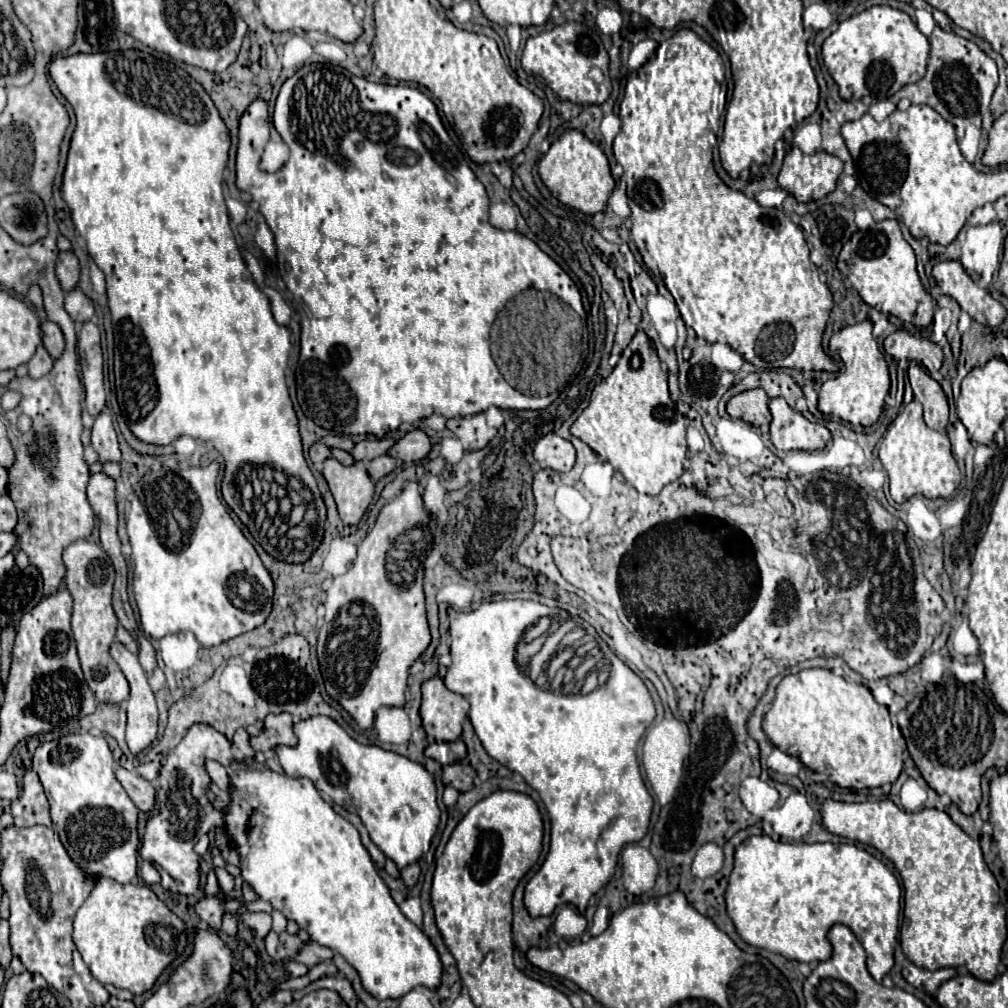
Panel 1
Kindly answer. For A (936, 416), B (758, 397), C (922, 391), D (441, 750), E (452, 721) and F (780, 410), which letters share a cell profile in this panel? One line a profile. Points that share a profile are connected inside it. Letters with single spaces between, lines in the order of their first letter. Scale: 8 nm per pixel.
A C
B
D
E
F

